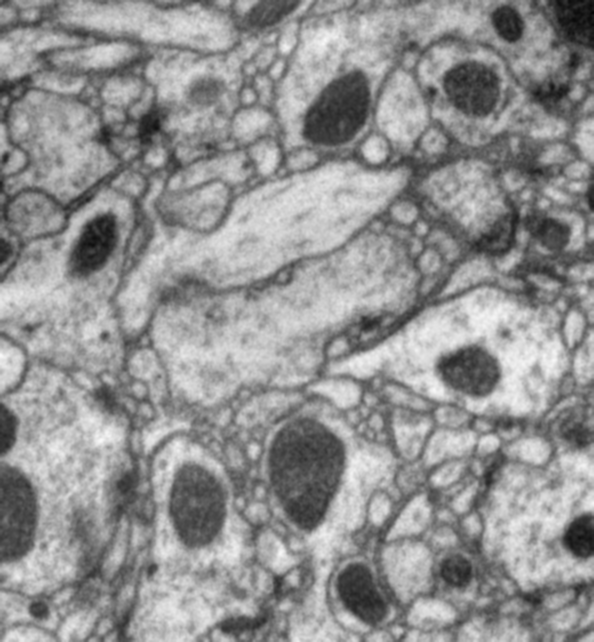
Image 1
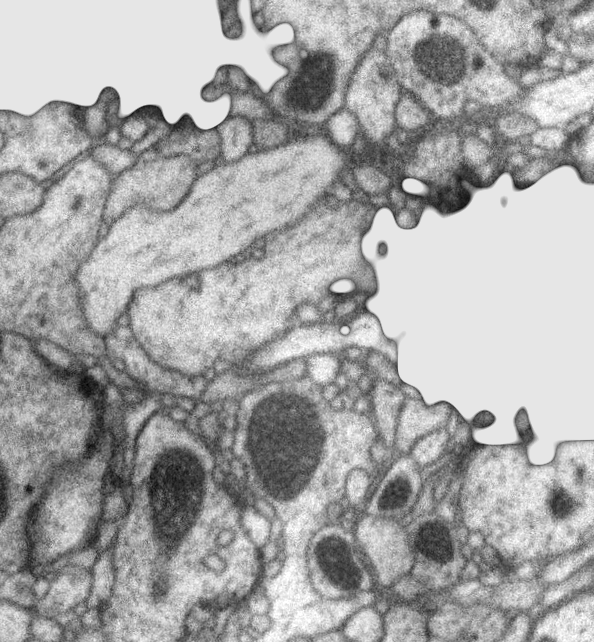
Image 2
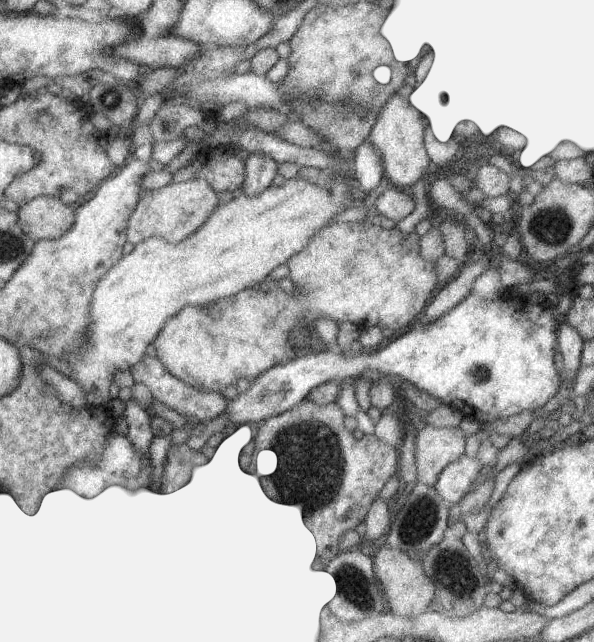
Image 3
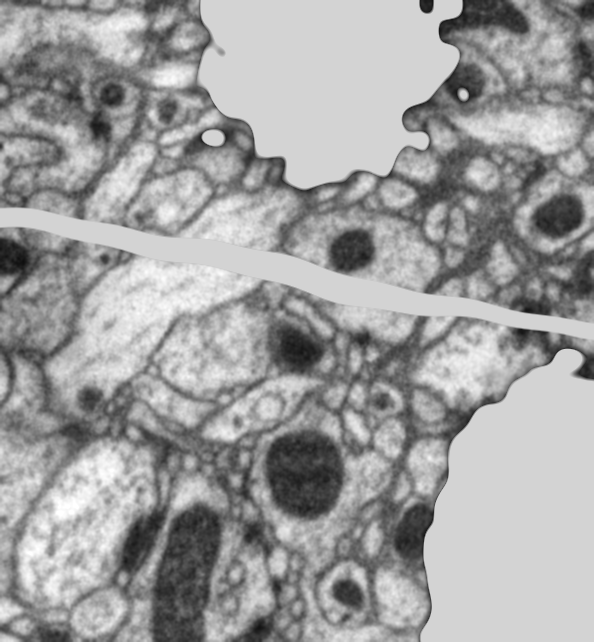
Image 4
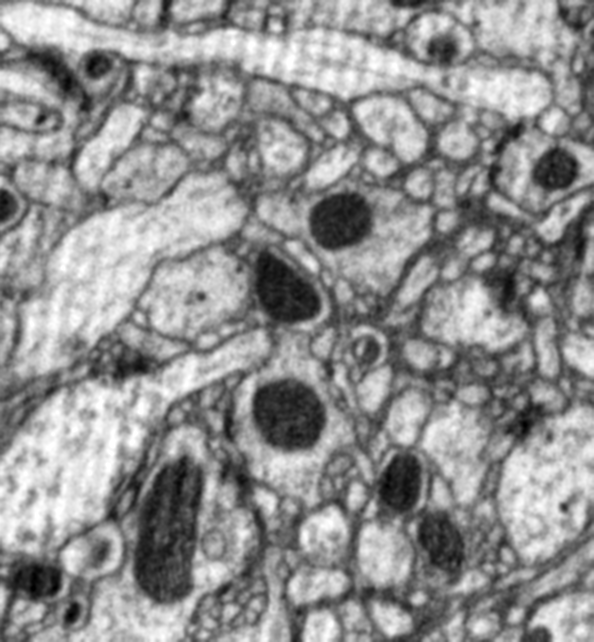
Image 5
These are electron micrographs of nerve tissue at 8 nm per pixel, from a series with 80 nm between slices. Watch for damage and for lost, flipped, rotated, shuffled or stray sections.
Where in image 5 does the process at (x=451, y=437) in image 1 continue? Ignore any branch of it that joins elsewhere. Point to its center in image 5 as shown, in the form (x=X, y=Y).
(x=406, y=412)

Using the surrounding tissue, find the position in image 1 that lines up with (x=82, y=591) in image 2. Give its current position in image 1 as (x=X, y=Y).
(x=101, y=614)

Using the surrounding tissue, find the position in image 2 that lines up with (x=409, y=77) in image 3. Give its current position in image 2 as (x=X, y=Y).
(x=380, y=49)

